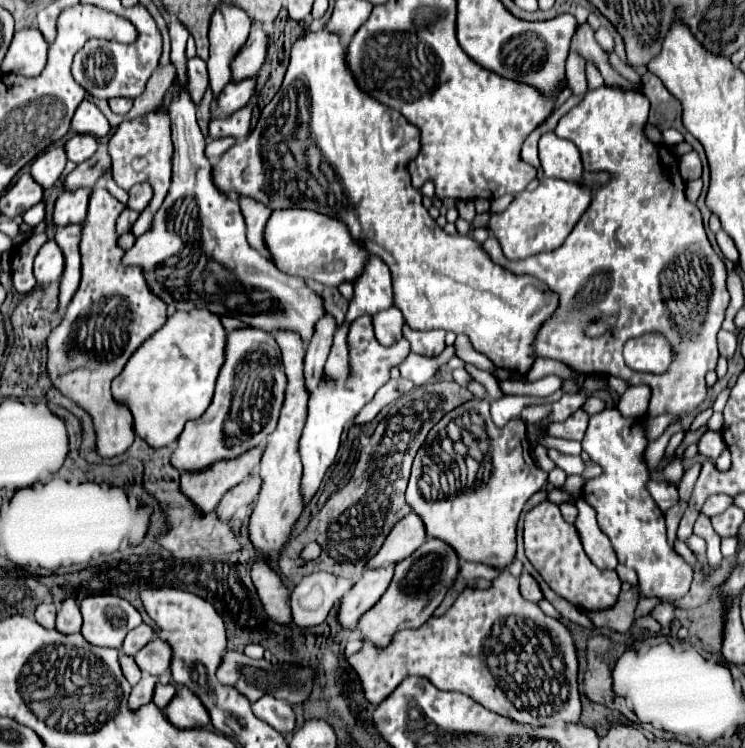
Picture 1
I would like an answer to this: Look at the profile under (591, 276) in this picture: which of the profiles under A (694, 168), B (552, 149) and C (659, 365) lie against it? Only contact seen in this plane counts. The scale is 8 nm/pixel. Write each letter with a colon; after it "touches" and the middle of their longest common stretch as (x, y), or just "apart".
A: touches (678, 169)
B: touches (574, 144)
C: touches (643, 369)

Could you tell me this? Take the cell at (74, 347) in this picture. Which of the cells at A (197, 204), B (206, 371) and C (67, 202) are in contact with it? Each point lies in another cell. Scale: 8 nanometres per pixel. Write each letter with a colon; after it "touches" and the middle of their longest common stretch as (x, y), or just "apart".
A: touches (144, 279)
B: touches (122, 370)
C: touches (87, 206)

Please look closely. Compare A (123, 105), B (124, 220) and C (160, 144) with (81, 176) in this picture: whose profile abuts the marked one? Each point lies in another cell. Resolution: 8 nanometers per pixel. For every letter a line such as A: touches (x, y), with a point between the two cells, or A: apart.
A: apart
B: apart
C: touches (109, 157)

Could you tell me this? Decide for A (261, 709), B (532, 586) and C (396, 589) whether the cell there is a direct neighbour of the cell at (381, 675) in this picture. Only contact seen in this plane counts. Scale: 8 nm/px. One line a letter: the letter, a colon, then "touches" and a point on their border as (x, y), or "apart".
A: apart
B: touches (522, 595)
C: touches (395, 634)

